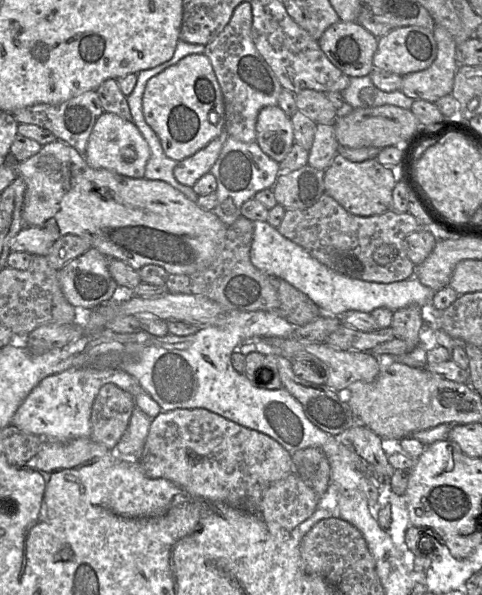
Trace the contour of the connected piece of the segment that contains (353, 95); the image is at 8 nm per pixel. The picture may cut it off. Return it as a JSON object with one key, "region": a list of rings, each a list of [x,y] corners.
{"region":[[[369,76],[351,77],[348,87],[341,92],[341,95],[344,103],[349,104],[353,109],[394,105],[410,110],[414,101],[400,90],[381,91],[373,84]]]}

